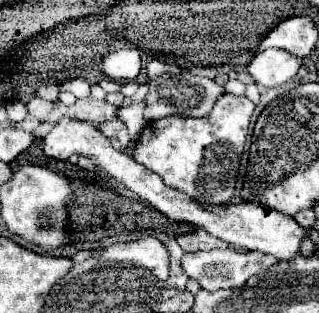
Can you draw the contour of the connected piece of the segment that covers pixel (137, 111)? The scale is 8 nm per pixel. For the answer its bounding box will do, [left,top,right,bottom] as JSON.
[116,100,147,140]

